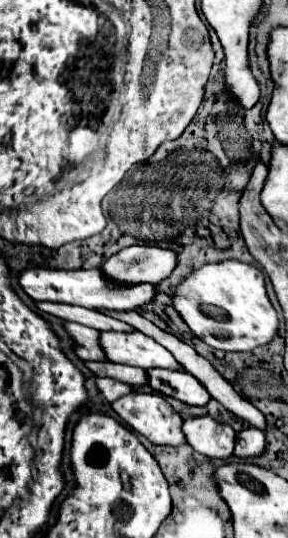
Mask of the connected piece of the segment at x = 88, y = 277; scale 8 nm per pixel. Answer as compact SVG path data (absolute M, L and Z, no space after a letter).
M30 267L18 275L18 283L24 289L24 293L28 297L32 297L34 301L52 301L52 303L68 303L68 305L88 307L88 309L120 309L120 311L136 309L144 303L150 303L152 291L154 291L154 285L150 285L150 283L142 283L136 287L114 285L108 279L102 279L98 269L62 271L62 269Z

